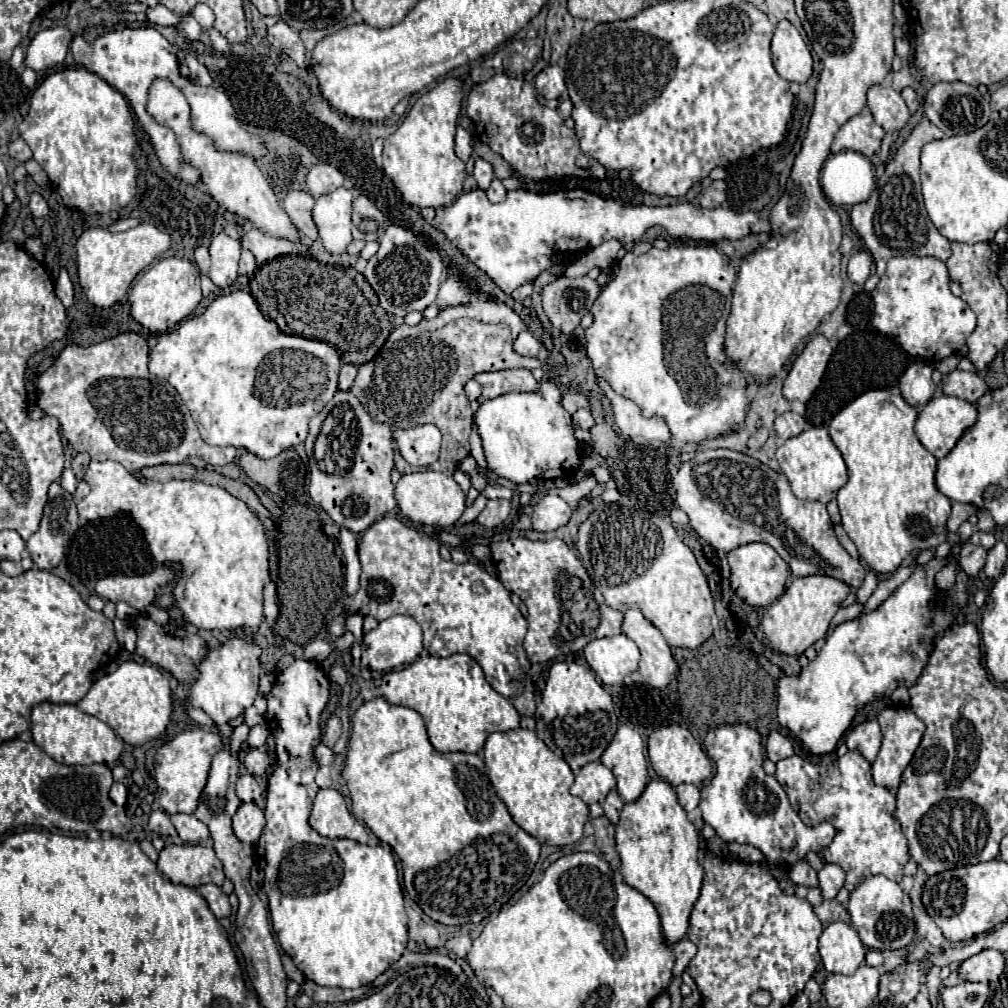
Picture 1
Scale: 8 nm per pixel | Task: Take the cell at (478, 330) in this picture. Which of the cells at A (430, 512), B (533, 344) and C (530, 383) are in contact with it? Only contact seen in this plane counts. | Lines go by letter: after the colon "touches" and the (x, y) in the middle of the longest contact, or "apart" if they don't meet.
A: touches (441, 472)
B: touches (516, 352)
C: touches (503, 369)

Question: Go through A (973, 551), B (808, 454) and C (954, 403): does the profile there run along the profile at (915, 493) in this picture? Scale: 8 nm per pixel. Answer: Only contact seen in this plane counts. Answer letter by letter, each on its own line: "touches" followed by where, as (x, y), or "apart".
A: apart
B: touches (842, 457)
C: touches (919, 439)

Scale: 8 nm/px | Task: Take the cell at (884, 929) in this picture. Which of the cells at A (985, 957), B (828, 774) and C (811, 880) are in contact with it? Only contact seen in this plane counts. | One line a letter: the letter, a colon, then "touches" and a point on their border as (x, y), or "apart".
A: apart
B: touches (876, 874)
C: apart

